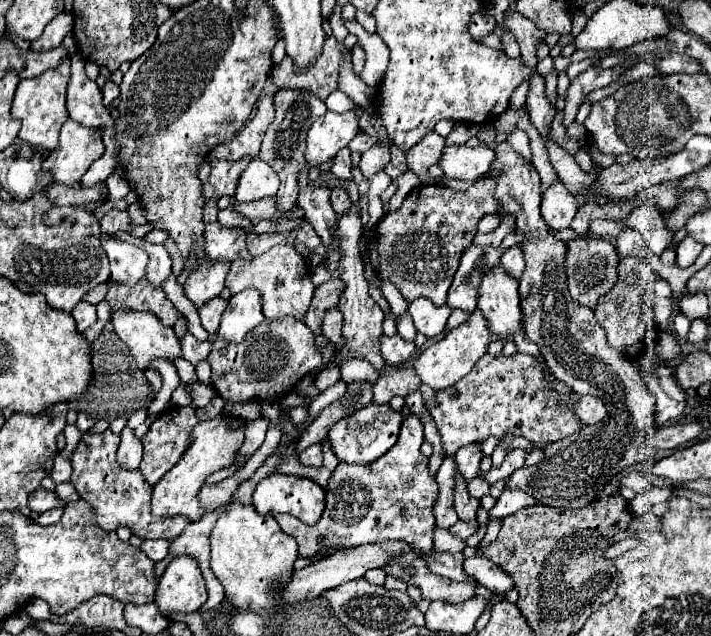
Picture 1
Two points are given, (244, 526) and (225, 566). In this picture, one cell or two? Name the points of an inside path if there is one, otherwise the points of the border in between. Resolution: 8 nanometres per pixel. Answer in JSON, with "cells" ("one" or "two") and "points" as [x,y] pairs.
{"cells":"one","points":[[235,546]]}

